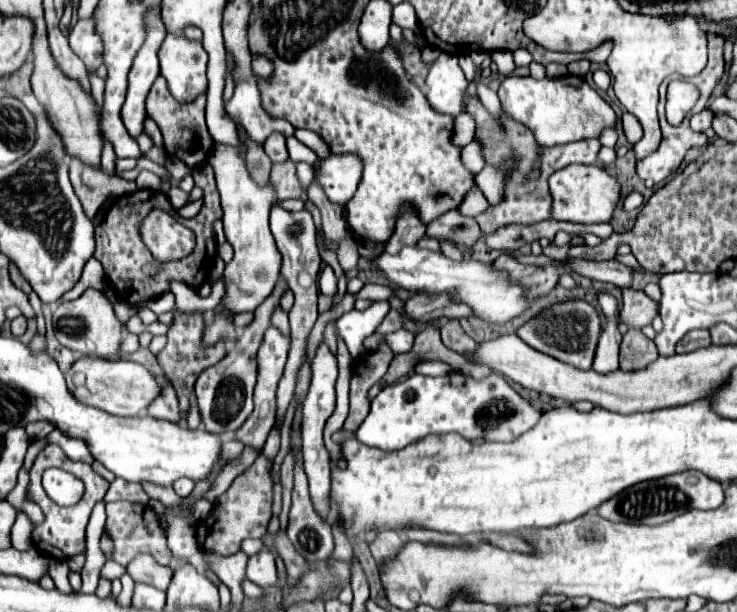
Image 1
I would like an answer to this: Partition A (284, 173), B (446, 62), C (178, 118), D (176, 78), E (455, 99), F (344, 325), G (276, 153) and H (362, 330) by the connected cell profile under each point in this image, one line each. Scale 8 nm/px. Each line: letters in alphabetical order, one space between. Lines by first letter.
A
B E
C
D
F H
G

